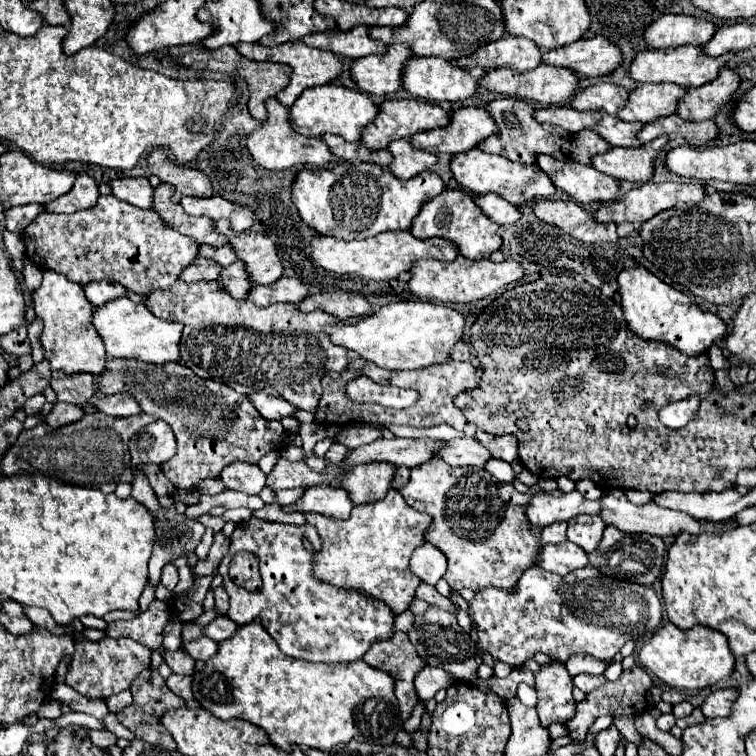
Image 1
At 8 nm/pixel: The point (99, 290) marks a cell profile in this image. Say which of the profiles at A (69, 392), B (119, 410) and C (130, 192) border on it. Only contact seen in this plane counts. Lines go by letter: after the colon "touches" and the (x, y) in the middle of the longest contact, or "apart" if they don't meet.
A: apart
B: apart
C: apart

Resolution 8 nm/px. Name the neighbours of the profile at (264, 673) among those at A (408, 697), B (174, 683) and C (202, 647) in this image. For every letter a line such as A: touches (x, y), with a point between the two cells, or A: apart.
A: touches (393, 683)
B: touches (191, 687)
C: touches (214, 653)

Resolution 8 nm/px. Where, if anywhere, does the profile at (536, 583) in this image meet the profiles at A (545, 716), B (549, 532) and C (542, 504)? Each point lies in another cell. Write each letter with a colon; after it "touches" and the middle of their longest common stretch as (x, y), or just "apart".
A: touches (558, 661)
B: apart
C: apart

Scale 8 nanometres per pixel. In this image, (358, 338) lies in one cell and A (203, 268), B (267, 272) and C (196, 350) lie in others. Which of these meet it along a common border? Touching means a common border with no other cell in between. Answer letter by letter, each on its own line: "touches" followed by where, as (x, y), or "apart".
A: apart
B: apart
C: touches (330, 339)

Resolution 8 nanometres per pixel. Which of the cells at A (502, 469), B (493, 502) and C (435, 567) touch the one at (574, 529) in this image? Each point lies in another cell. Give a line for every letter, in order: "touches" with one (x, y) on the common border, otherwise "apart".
A: apart
B: apart
C: apart

